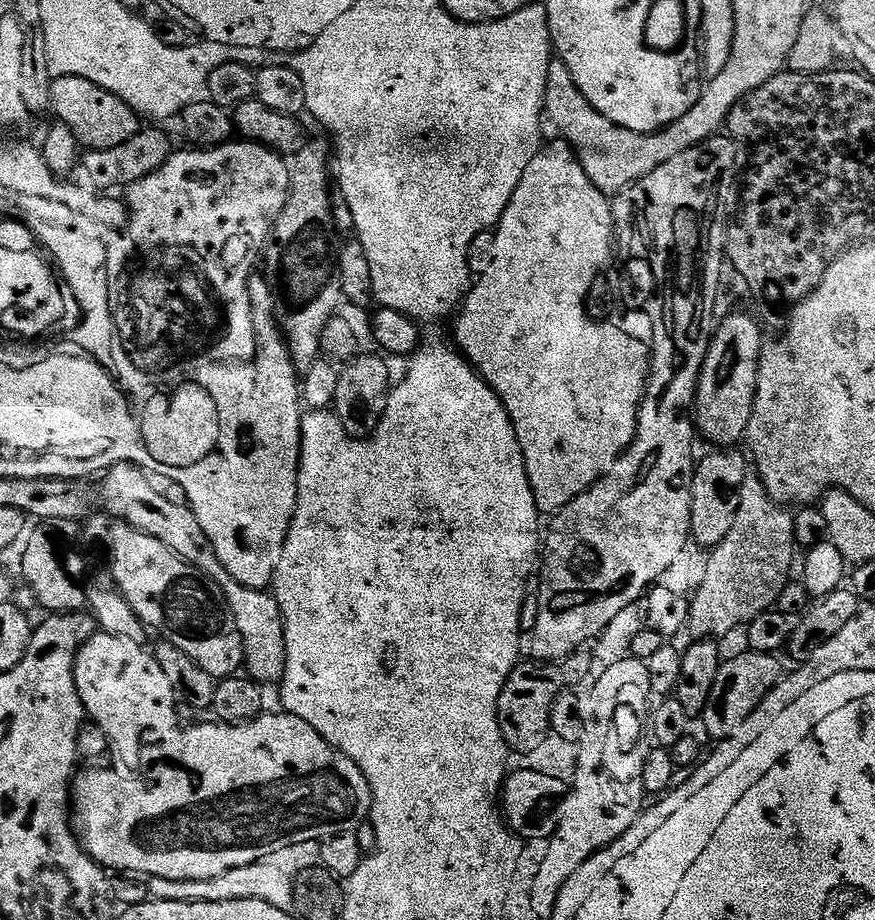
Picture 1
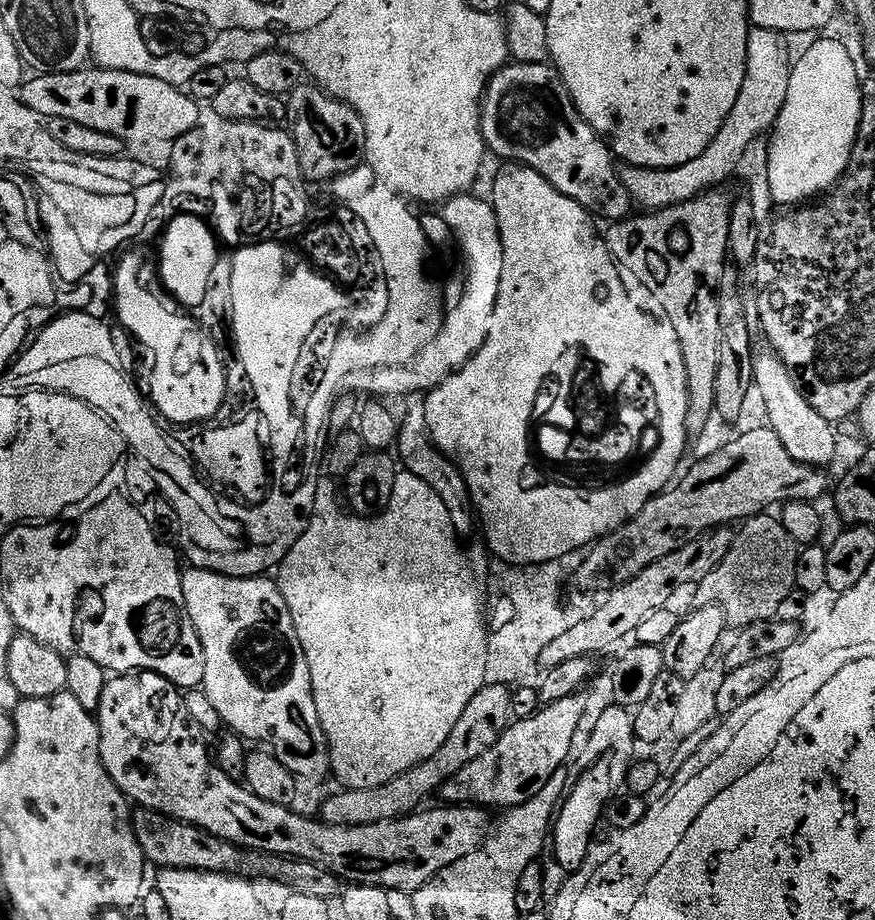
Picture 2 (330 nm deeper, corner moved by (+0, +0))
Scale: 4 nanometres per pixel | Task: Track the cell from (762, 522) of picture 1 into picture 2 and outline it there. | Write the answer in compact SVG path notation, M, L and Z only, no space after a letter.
M761 514L753 516L741 528L744 529L735 533L732 549L726 554L723 562L698 585L699 603L720 607L727 616L727 623L736 630L750 626L754 622L773 619L782 602L786 602L788 596L797 591L795 566L798 546L794 542L794 538L790 538L790 534L786 534L779 519L772 514Z

